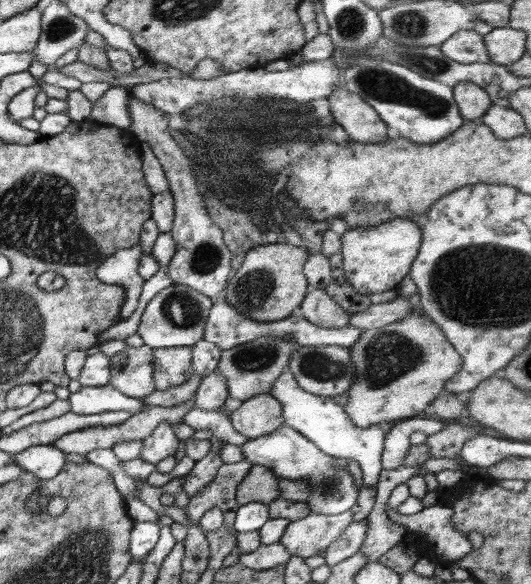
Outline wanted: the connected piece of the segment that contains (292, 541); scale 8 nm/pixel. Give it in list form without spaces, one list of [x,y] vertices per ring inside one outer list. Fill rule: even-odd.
[[[350,511],[337,515],[309,514],[306,518],[291,521],[279,543],[292,555],[306,559],[327,550],[351,524]]]

